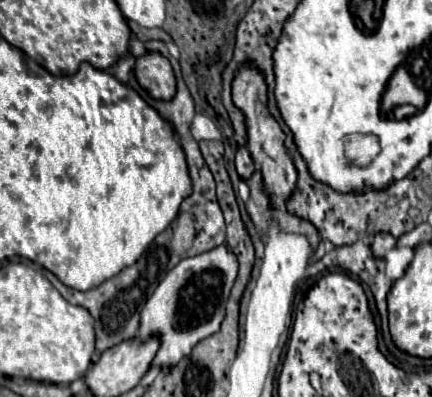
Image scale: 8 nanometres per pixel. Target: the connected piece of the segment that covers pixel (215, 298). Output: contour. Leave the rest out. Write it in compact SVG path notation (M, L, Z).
M219 245L207 253L197 257L181 259L159 283L155 293L149 297L141 311L137 341L147 341L149 337L157 337L159 349L153 359L153 367L173 369L183 357L191 353L191 349L205 337L219 331L225 319L225 303L229 299L229 291L237 277L237 259L225 247Z

